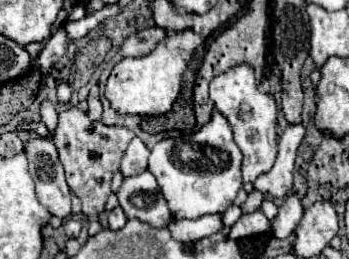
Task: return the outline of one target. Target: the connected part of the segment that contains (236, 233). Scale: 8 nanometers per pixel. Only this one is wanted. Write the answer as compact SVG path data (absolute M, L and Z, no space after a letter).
M256 210L252 214L242 216L228 232L228 238L238 240L244 236L254 236L254 234L264 234L268 232L268 218L262 214L262 210Z

